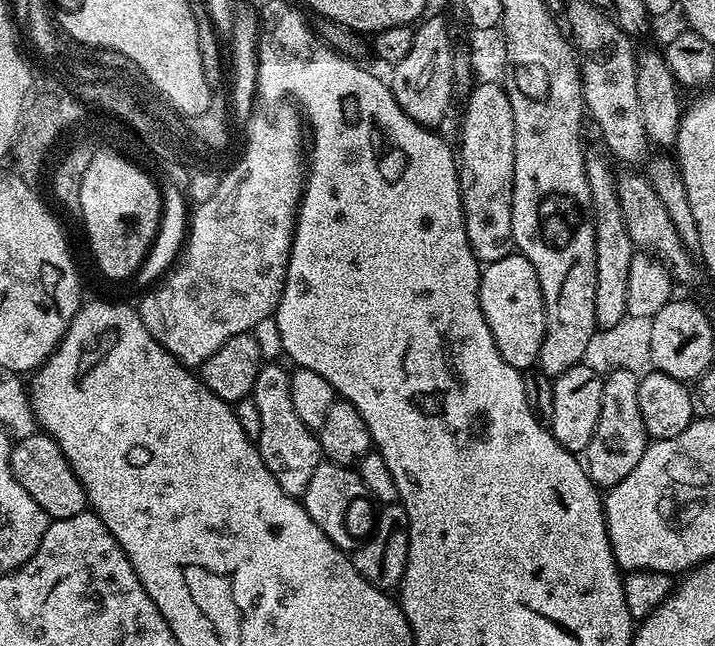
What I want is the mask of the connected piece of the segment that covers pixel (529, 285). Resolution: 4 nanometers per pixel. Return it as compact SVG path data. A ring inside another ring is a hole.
M513 254L498 258L498 262L493 264L483 265L480 274L480 305L502 358L506 358L510 366L521 370L533 367L540 359L546 330L546 310L538 274L534 274L534 266L530 266L525 256Z

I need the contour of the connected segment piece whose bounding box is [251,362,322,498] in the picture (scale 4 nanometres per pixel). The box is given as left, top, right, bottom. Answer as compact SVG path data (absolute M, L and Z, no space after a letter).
M280 362L265 363L258 370L258 378L254 378L251 398L258 402L262 422L262 434L258 434L254 443L262 462L266 462L266 470L274 474L278 486L282 486L286 494L300 498L310 486L314 470L318 470L322 462L320 438L294 411L294 402L290 402L290 372L282 365Z

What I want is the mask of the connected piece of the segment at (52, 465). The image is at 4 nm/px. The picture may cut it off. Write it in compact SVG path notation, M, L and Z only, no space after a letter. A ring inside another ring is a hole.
M36 430L30 437L17 439L12 445L10 466L14 470L14 478L22 482L22 490L42 506L42 510L52 520L74 518L74 514L82 514L89 507L88 495L82 482L74 474L66 454L58 446L53 436Z

